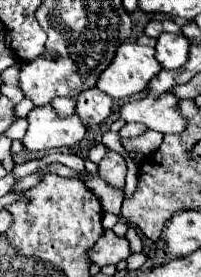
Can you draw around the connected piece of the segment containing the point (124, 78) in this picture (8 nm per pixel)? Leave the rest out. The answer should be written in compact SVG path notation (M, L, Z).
M122 44L96 86L108 96L132 96L144 92L160 70L158 60L154 60L154 48Z

